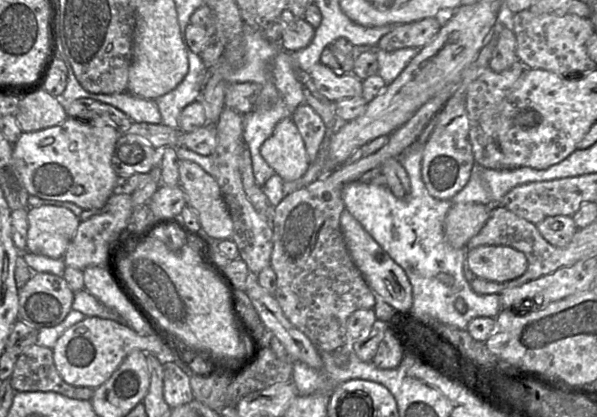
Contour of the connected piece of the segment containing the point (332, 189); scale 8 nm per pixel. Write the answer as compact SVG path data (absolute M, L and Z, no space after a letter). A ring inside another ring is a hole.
M498 21L492 27L487 41L459 77L446 85L408 122L394 131L381 149L355 163L344 163L325 178L319 178L308 186L285 196L276 206L272 222L271 256L271 266L277 278L274 297L285 317L311 341L319 353L335 352L342 346L351 349L352 342L348 342L346 335L347 318L356 310L373 309L375 305L374 293L354 265L341 233L340 216L345 209L343 188L354 181L369 182L375 176L382 174L385 160L398 158L415 142L451 97L460 96L460 99L465 101L466 90L470 83L489 66L499 29L503 24L504 22Z

